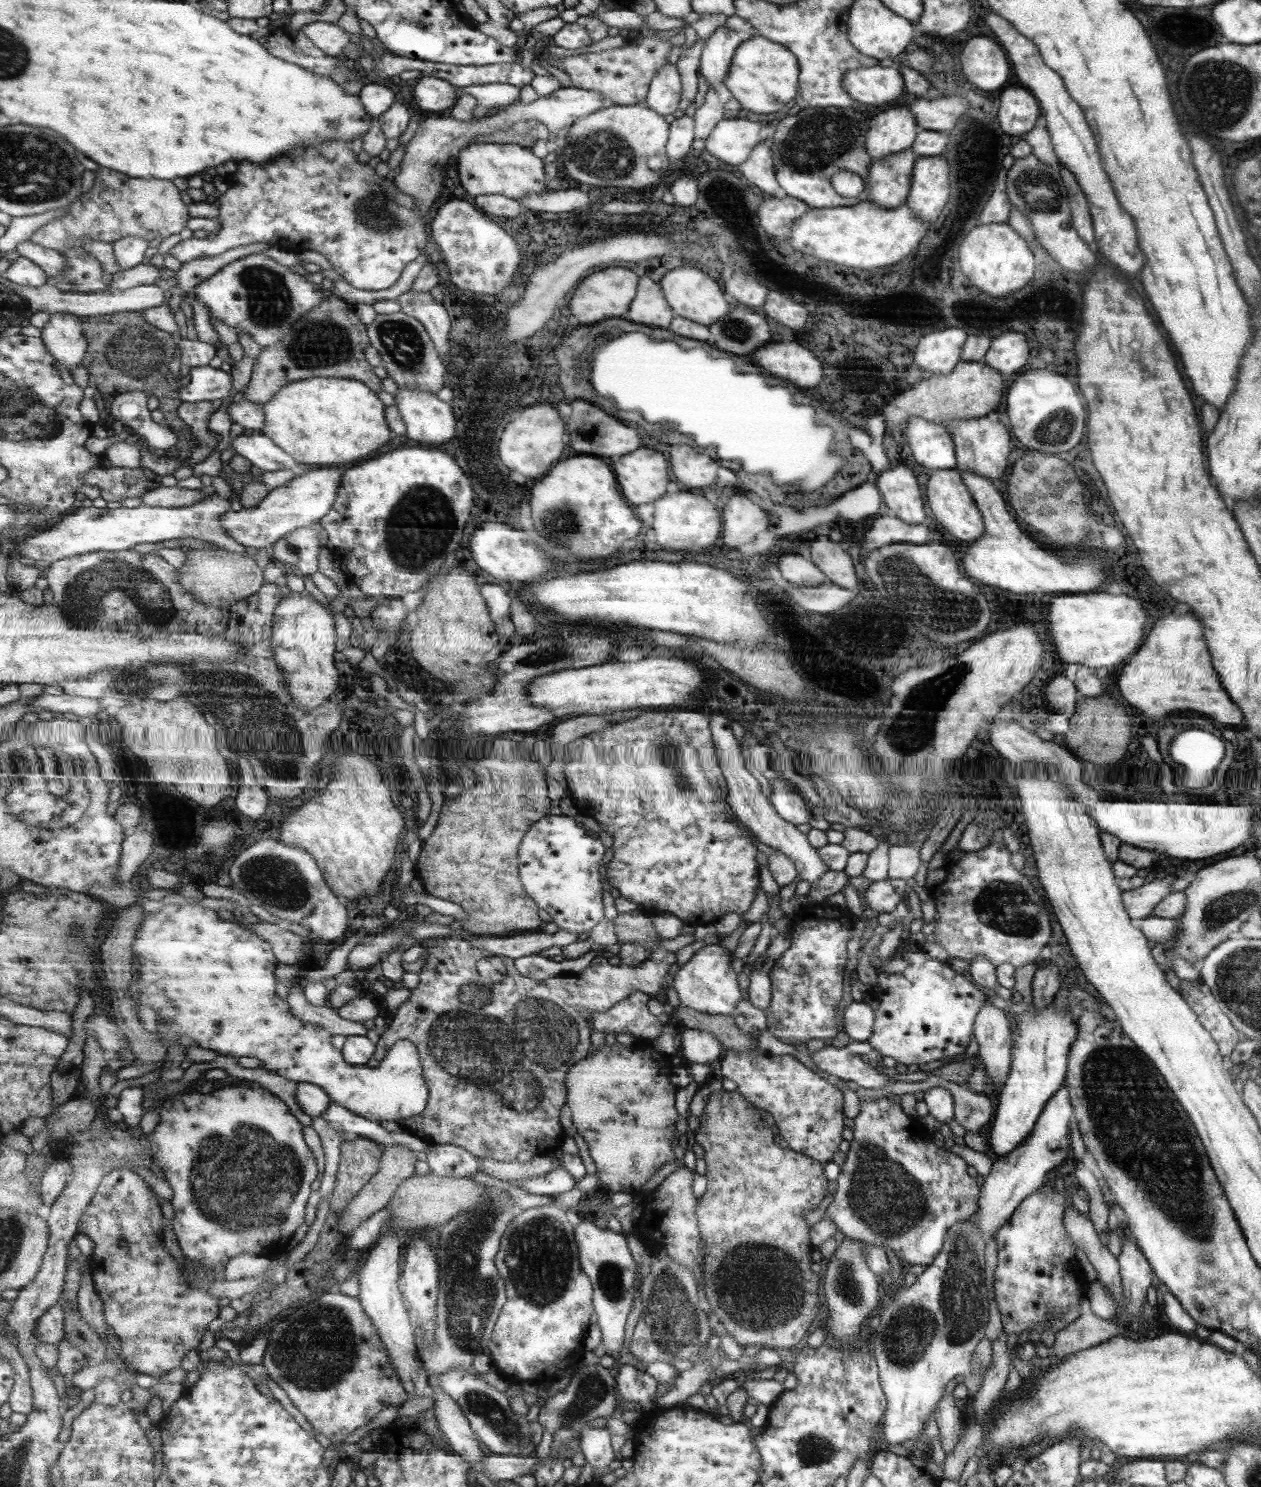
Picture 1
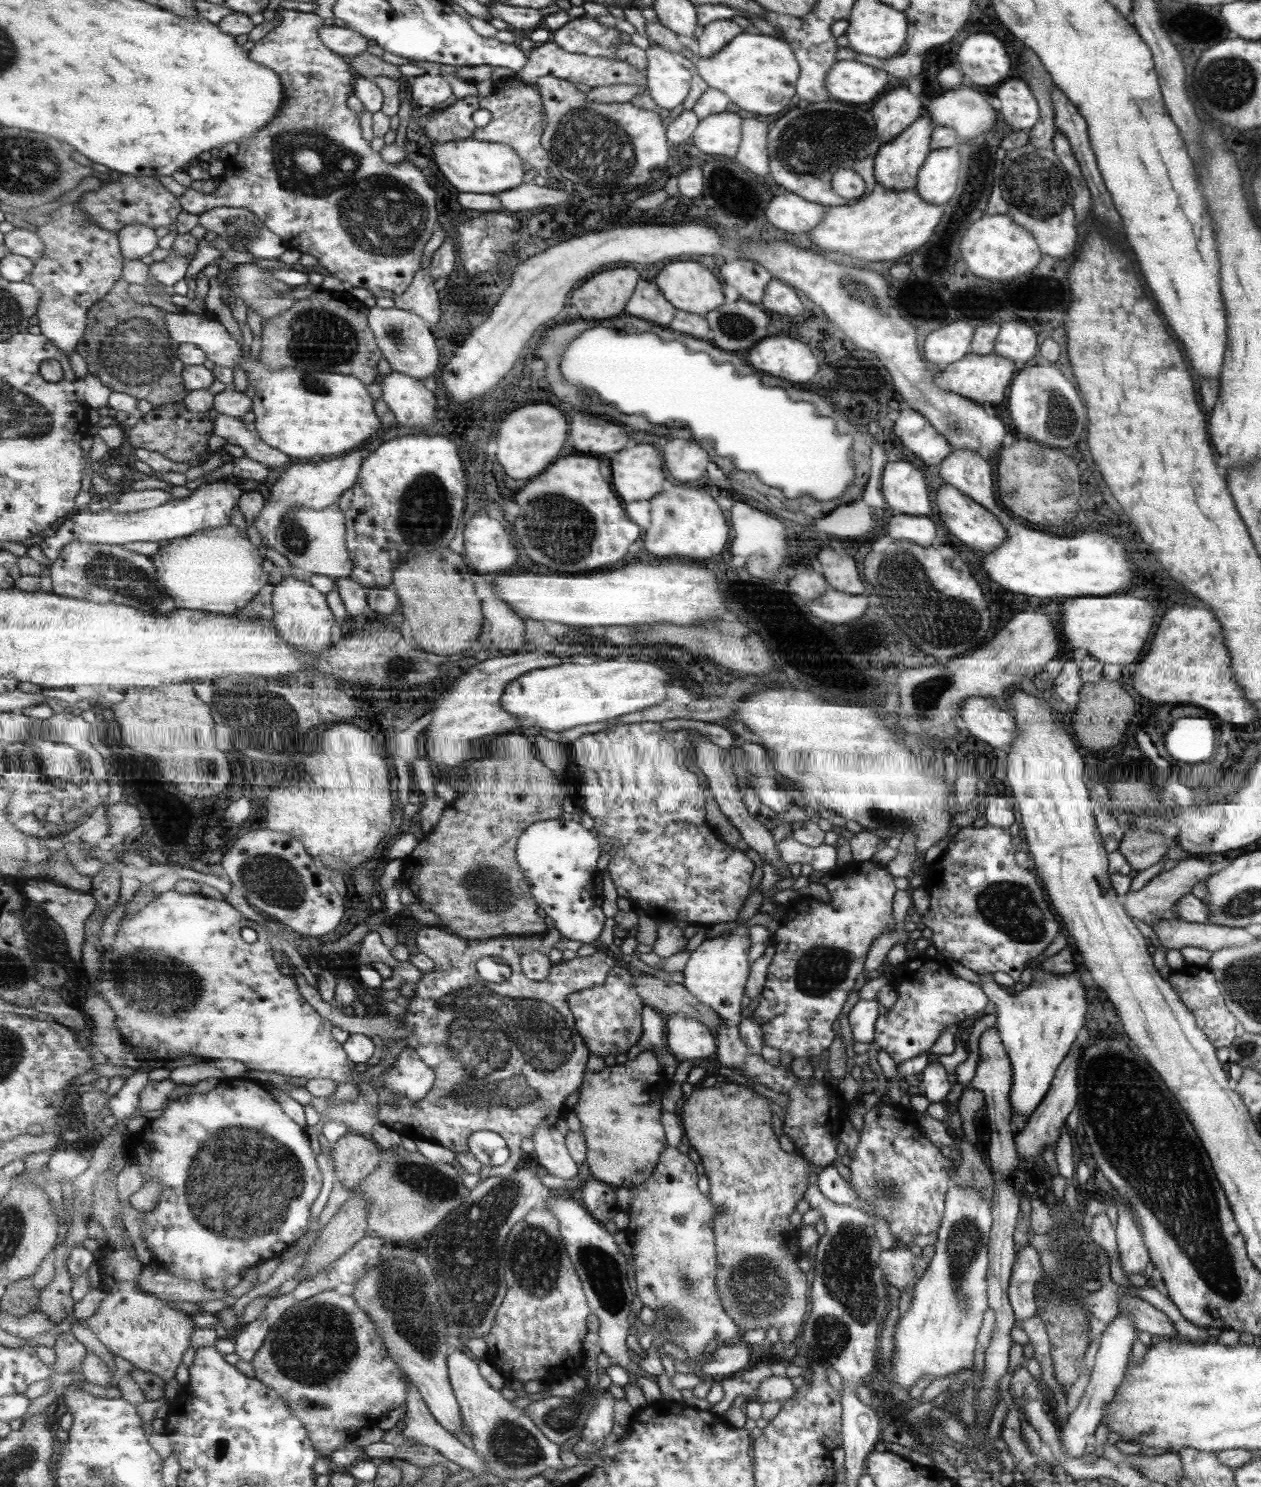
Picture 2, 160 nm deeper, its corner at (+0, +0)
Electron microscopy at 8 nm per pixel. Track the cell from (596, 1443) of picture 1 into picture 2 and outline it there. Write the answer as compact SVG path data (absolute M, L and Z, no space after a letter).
M608 1390L598 1398L587 1419L581 1440L591 1445L597 1440L603 1441L603 1438L607 1438L607 1434L611 1434L613 1427L616 1425L615 1405L616 1398Z

